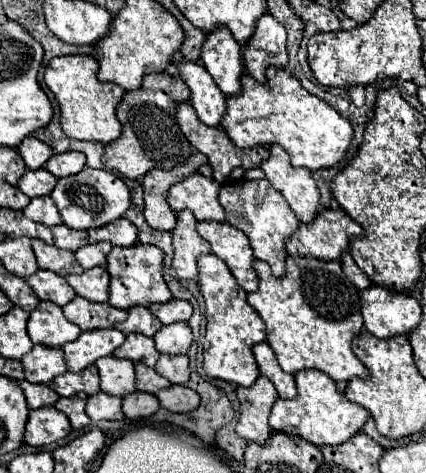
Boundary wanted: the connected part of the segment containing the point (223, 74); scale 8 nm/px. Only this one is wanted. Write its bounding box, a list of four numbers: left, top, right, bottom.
[201,28,245,96]

